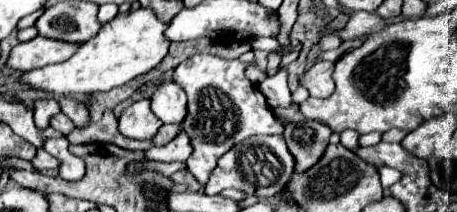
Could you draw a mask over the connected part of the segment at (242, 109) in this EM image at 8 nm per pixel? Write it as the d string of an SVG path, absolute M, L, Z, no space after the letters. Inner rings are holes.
M194 54L174 70L174 82L182 86L188 96L188 114L182 130L188 134L194 148L186 160L190 174L202 184L208 182L218 158L238 142L256 134L282 134L284 126L276 120L264 94L256 84L244 76L246 64L240 60L224 60L210 54Z

